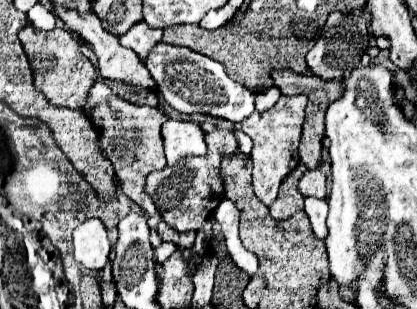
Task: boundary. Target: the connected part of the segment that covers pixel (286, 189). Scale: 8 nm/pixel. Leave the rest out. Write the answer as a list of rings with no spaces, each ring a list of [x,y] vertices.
[[[302,163],[282,181],[280,185],[280,193],[278,199],[270,205],[270,215],[274,219],[288,219],[292,213],[302,211],[304,209],[304,197],[300,197],[300,193],[296,191],[296,183],[300,181],[300,175],[304,175],[308,167],[304,167]]]

